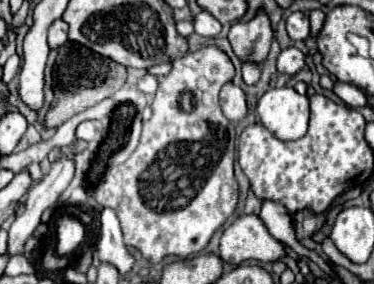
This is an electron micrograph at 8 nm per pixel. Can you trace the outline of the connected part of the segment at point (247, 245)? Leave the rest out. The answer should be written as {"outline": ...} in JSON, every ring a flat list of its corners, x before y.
{"outline":[[246,214,222,232,218,250,220,260,232,266,240,266,244,260,276,262,284,254,284,246,270,236,264,222,258,216]]}

